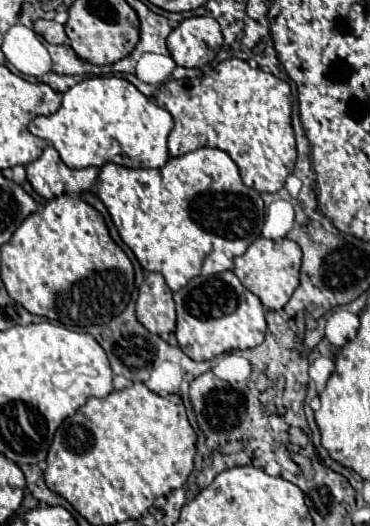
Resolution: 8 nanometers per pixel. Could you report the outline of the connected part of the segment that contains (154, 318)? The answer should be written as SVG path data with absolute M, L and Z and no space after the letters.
M146 274L136 302L136 316L154 334L168 334L176 330L174 300L162 274Z

